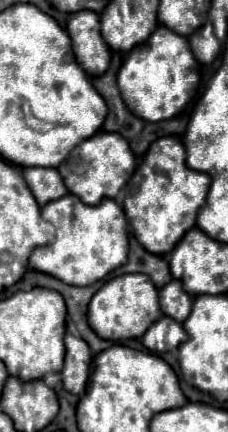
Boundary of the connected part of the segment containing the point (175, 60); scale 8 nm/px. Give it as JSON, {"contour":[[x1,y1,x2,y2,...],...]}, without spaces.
{"contour":[[157,27,155,33,143,45,135,47,127,55,127,61,123,63,123,67,119,69,119,75,117,75,117,87,119,87,121,97,123,97,125,105,129,107,129,111,133,115,145,119,145,121,151,121,151,123,165,121,165,119,171,119,177,113,181,113,183,107,189,103,197,83,199,83,199,63,195,61,187,39,177,35,177,33,173,33,167,27]]}

